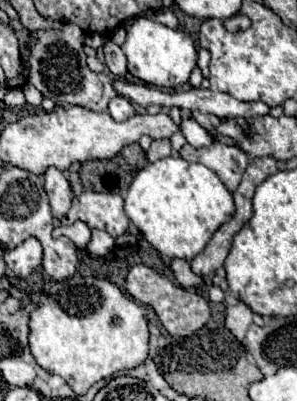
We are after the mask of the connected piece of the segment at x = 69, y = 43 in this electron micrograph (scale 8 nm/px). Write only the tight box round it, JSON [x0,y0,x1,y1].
[28,24,116,112]

